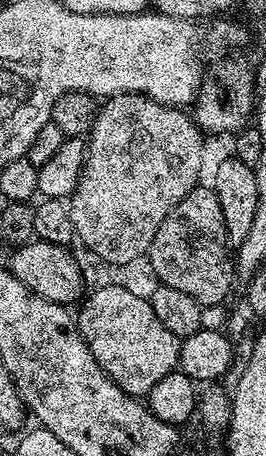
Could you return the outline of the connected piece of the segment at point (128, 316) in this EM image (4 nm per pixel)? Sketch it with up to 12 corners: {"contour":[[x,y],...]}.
{"contour":[[98,287],[78,328],[124,393],[149,396],[180,340],[145,294]]}

